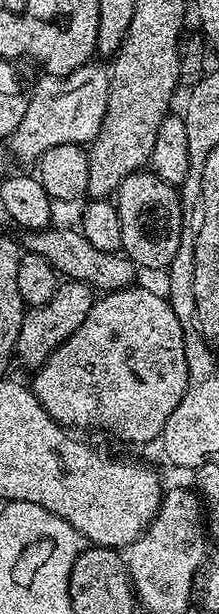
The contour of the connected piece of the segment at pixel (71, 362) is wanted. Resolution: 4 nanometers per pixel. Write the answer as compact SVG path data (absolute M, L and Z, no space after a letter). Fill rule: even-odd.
M139 288L102 294L89 311L85 323L81 323L69 339L59 344L44 365L34 370L32 377L35 378L29 381L29 388L58 425L76 430L104 429L135 445L143 445L146 441L158 442L162 438L165 423L169 415L173 415L173 407L181 403L187 390L183 328L177 315L173 315L170 300L162 292Z

